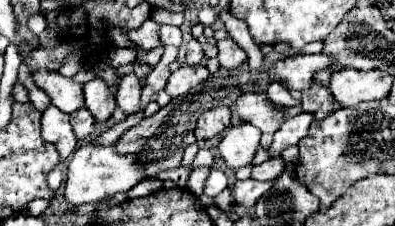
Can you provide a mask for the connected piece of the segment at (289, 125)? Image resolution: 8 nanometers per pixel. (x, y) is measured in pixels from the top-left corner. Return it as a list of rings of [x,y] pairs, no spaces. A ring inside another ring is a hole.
[[[301,112],[301,114],[293,116],[293,118],[285,120],[285,122],[281,124],[281,128],[275,132],[273,142],[271,142],[271,146],[267,148],[267,154],[275,156],[275,158],[281,156],[281,152],[283,152],[287,146],[297,144],[303,136],[307,136],[307,128],[311,126],[311,122],[313,122],[313,116],[307,114],[307,112]]]

